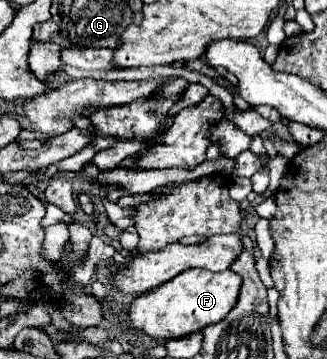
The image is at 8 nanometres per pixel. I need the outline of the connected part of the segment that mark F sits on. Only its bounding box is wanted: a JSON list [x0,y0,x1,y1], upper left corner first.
[129,269,241,341]

